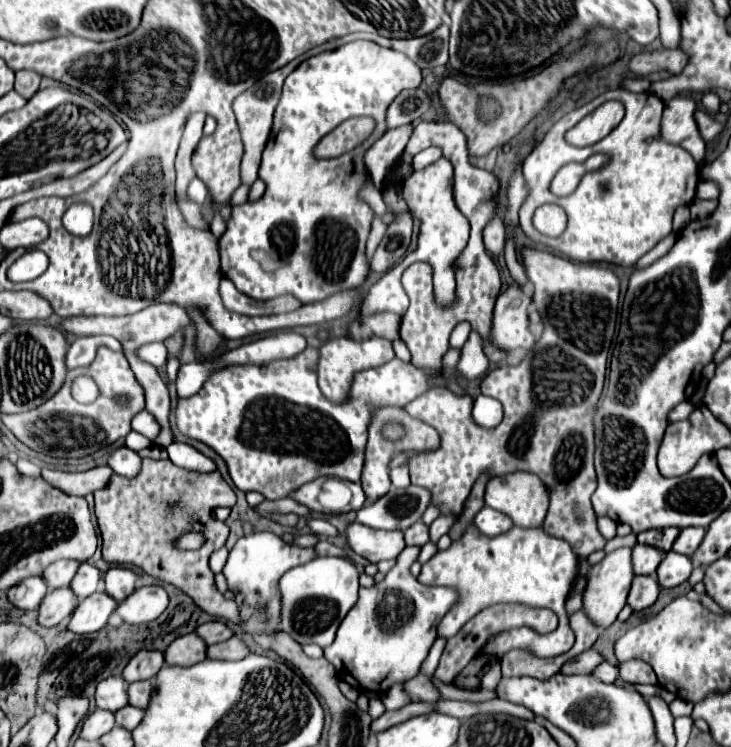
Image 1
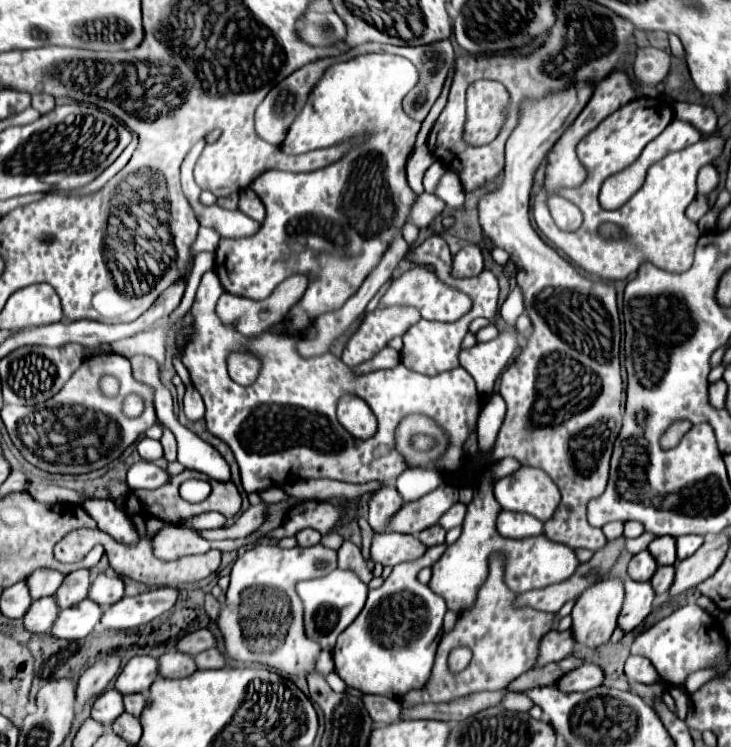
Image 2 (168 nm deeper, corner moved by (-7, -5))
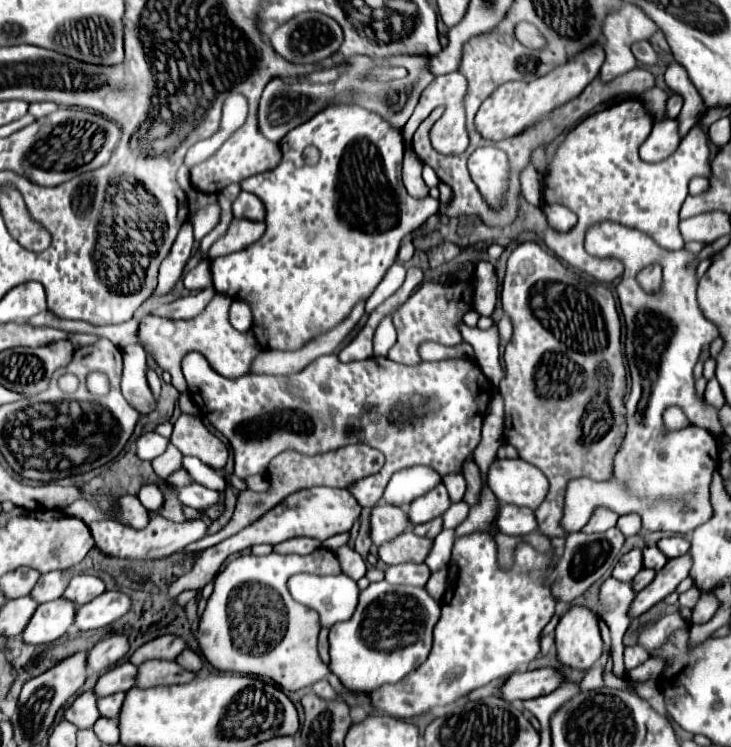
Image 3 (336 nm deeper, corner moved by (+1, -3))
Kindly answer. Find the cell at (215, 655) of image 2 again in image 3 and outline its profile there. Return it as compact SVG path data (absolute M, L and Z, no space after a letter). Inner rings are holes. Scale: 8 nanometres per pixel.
M191 648L183 650L183 654L179 654L179 658L175 662L179 662L185 670L191 670L191 672L199 672L203 668L203 662L201 662L199 654L193 652Z

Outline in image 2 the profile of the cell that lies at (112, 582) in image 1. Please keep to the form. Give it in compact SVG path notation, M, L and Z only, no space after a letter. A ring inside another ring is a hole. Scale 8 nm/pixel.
M99 574L89 588L89 600L97 602L101 608L107 608L111 604L115 604L117 600L123 598L123 580L119 576L107 576L107 574Z

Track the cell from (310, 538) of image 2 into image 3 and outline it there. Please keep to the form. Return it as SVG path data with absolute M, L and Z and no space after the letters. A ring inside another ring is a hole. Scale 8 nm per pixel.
M291 538L273 546L273 550L279 554L301 554L301 556L311 554L317 548L321 548L321 542L315 538Z

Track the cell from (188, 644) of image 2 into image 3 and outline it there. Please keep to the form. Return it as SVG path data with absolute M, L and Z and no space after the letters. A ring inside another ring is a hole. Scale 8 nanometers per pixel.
M165 634L159 636L147 644L143 644L141 648L137 648L133 652L133 656L129 658L133 664L143 664L145 660L153 660L153 658L161 658L161 660L175 660L183 650L187 648L187 642L181 636L173 636L173 634Z

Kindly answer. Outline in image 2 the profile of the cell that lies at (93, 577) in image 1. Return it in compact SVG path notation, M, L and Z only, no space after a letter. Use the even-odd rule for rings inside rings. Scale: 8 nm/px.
M75 570L65 576L63 584L55 592L55 600L59 608L69 608L71 604L77 604L79 600L87 598L87 588L91 586L89 570Z

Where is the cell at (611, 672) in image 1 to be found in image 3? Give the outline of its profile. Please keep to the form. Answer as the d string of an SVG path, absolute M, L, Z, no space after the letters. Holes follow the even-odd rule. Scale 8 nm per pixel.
M555 668L515 672L503 684L503 698L509 702L523 702L527 698L545 696L565 684L565 676Z

